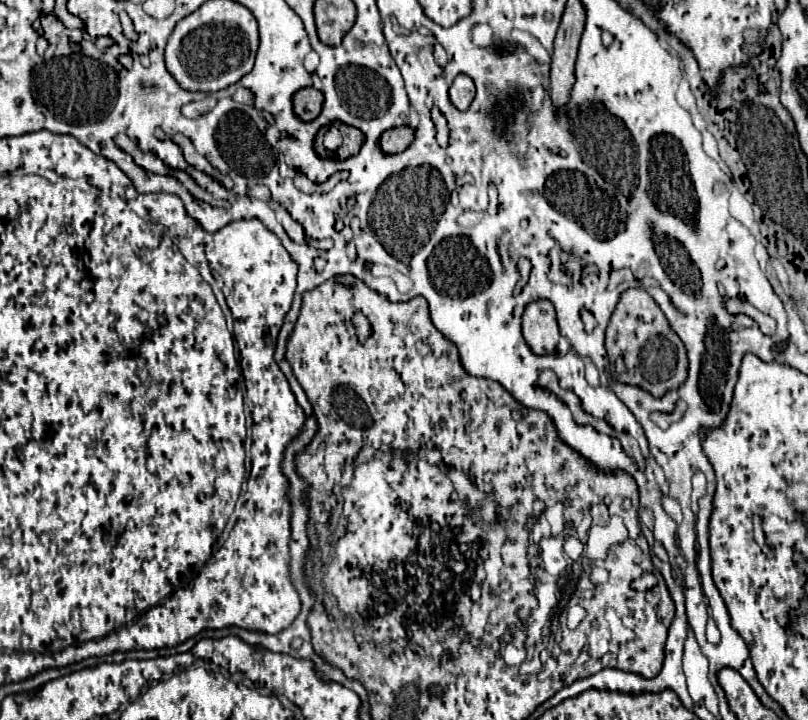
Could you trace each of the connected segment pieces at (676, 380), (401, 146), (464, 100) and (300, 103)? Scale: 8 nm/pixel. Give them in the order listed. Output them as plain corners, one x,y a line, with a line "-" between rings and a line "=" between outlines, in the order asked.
631,288
619,296
605,332
605,348
609,362
615,366
615,380
639,386
653,396
663,396
667,390
681,386
687,378
685,346
645,290
=
397,126
381,134
381,148
387,154
397,154
409,148
409,144
415,138
415,128
411,126
=
459,74
453,80
451,88
449,88
449,98
451,98
455,108
467,110
469,104
473,102
473,98
475,98
475,84
473,84
473,80
469,76
465,76
465,74
=
301,88
295,96
293,96
293,110
295,114
305,120
305,122
311,122
315,120
319,114
321,114
321,108
323,108
323,92
317,90
317,88

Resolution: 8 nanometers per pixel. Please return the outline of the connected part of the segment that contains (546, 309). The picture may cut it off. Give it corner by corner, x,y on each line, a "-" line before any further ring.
533,300
523,312
523,336
535,354
551,354
559,342
555,308
549,300

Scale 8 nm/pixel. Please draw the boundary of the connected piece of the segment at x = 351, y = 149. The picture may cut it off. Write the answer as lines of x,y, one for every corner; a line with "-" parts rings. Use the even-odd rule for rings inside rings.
333,122
331,126
335,126
343,136
343,144
341,144
341,148
337,152
333,152
333,156
337,156
339,160
355,156
361,150
363,142
365,142
365,134
361,130
357,130
357,128
353,128
353,126
343,124
343,122

